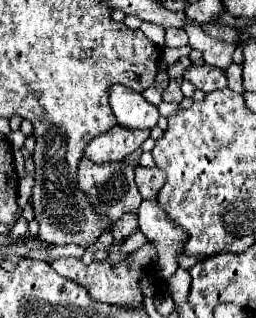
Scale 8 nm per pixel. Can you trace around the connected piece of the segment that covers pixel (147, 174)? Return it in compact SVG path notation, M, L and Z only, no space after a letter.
M136 166L136 186L144 198L156 198L164 180L166 180L166 174L160 168Z

